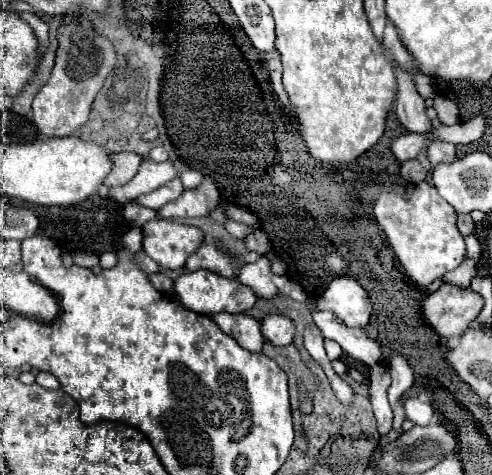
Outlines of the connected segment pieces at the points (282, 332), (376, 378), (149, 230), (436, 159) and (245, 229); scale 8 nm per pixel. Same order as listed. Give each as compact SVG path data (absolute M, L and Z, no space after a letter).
M264 316L260 320L260 330L264 340L274 346L288 346L292 344L294 324L286 316Z
M375 365L369 369L370 402L378 420L380 436L388 436L392 430L392 408L387 397L387 390L391 384L391 377L386 367Z
M166 218L148 220L142 226L144 252L160 266L178 270L186 258L202 244L202 232L194 226Z
M434 140L428 144L428 160L432 168L436 168L436 164L450 164L452 160L456 160L456 146Z
M226 220L226 224L224 224L224 228L232 234L232 236L236 236L236 238L244 238L250 230L254 230L256 226L244 226L244 224L240 224L240 222L234 222L234 220Z

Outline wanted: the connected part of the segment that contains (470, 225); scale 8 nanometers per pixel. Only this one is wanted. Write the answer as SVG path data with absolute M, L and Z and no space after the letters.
M460 214L458 216L458 230L460 230L462 236L468 236L476 230L476 222L468 214Z

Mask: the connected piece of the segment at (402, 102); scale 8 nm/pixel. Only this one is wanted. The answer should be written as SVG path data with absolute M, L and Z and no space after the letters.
M394 66L394 70L396 70L396 80L398 80L396 114L398 114L400 124L408 132L416 132L416 134L430 136L432 124L430 124L430 118L426 116L424 100L420 98L420 94L414 88L412 76L408 72L404 72L402 68L398 68L398 66Z

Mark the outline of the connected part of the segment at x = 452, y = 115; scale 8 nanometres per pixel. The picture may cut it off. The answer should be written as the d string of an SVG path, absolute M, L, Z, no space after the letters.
M436 96L434 98L434 108L436 108L438 118L444 126L452 126L452 124L458 122L458 106L452 100L448 100L444 96Z

